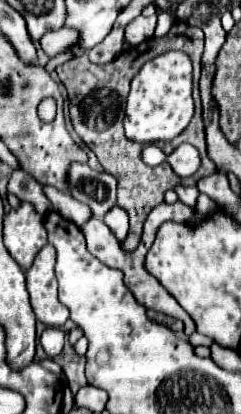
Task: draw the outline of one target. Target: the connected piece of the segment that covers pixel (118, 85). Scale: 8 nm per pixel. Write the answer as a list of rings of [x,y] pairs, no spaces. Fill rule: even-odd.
[[[176,21],[174,27],[172,27],[172,33],[168,33],[166,37],[162,37],[162,39],[154,37],[154,39],[144,41],[140,47],[136,45],[134,47],[136,57],[130,57],[130,51],[126,51],[116,61],[112,61],[108,65],[94,65],[94,63],[88,61],[86,53],[82,53],[82,55],[78,55],[78,57],[58,65],[58,69],[56,69],[60,81],[64,83],[64,87],[68,91],[68,97],[70,97],[70,119],[72,119],[74,131],[96,153],[96,157],[98,157],[100,165],[104,167],[104,171],[118,179],[118,205],[130,217],[130,233],[128,233],[126,241],[122,243],[122,247],[126,251],[134,251],[134,247],[138,247],[138,241],[140,241],[140,235],[142,235],[142,225],[144,225],[148,213],[156,205],[160,205],[164,201],[164,193],[168,189],[174,189],[176,185],[184,185],[184,187],[196,185],[194,183],[194,175],[192,175],[192,179],[182,179],[182,177],[178,177],[172,171],[172,167],[166,161],[160,163],[158,167],[148,167],[142,161],[144,145],[134,145],[134,141],[126,141],[124,127],[122,127],[124,103],[126,103],[124,97],[128,97],[130,77],[134,77],[134,73],[138,73],[138,69],[146,61],[150,61],[164,53],[164,51],[170,51],[170,49],[184,51],[192,59],[192,65],[194,65],[194,85],[196,85],[196,93],[194,93],[196,113],[194,113],[192,123],[186,127],[186,131],[182,135],[172,139],[172,143],[170,141],[160,141],[158,147],[166,155],[170,155],[172,153],[172,145],[176,149],[180,143],[192,143],[200,151],[200,157],[202,157],[202,165],[200,165],[200,169],[196,173],[198,175],[196,181],[198,181],[198,179],[202,179],[206,175],[216,173],[216,165],[214,165],[214,161],[210,161],[210,157],[206,153],[206,133],[204,133],[202,105],[200,105],[200,95],[198,95],[198,79],[200,79],[200,71],[202,71],[202,49],[204,49],[204,33],[202,33],[202,29],[192,27],[188,23],[182,23],[182,21]]]

